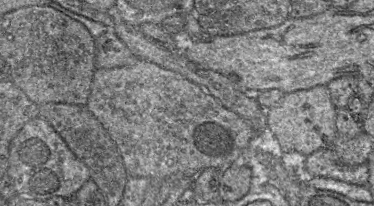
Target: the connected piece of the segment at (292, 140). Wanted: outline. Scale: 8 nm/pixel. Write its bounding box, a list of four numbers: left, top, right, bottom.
[266,85,336,156]

